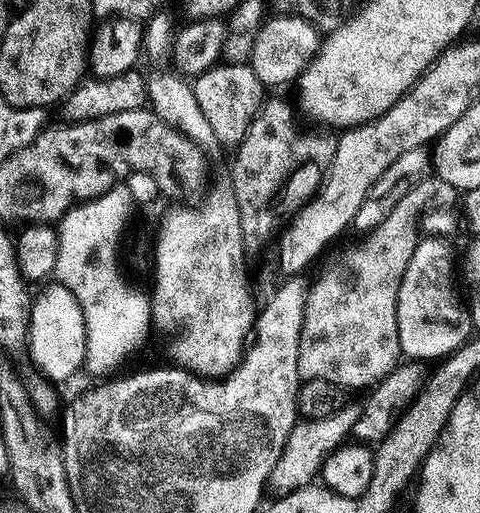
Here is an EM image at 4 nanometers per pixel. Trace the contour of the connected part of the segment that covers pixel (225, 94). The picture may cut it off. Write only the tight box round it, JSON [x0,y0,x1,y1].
[193,62,264,148]

